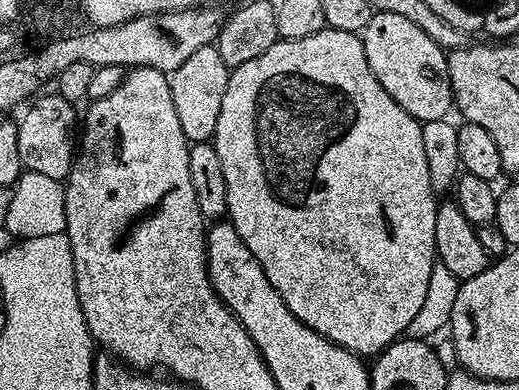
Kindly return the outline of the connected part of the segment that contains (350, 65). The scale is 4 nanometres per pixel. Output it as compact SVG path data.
M329 27L316 31L316 35L308 35L308 39L292 39L291 41L279 39L275 45L268 47L268 51L264 51L264 55L256 55L256 59L248 59L248 63L231 69L228 91L224 91L224 103L220 103L220 119L216 119L216 131L212 143L216 147L216 155L220 155L220 164L224 166L224 183L228 183L226 212L230 224L236 227L240 239L244 239L248 251L252 251L252 255L260 263L260 267L264 267L264 275L268 275L272 287L276 287L276 291L280 291L280 299L284 299L288 311L292 311L292 315L296 315L296 319L300 319L300 323L312 327L312 331L316 331L321 337L327 337L332 343L344 347L350 353L358 354L363 359L370 359L381 353L392 342L399 340L405 334L402 332L406 328L410 329L413 326L413 320L424 302L428 279L430 279L436 262L436 211L440 201L429 182L427 157L424 155L421 129L422 126L417 119L408 115L408 111L404 111L404 107L400 107L400 103L396 103L396 99L392 99L392 95L388 95L388 91L384 91L384 87L380 87L380 79L376 79L376 75L372 75L372 67L368 67L368 55L364 55L364 43L361 36L348 31L336 31Z

